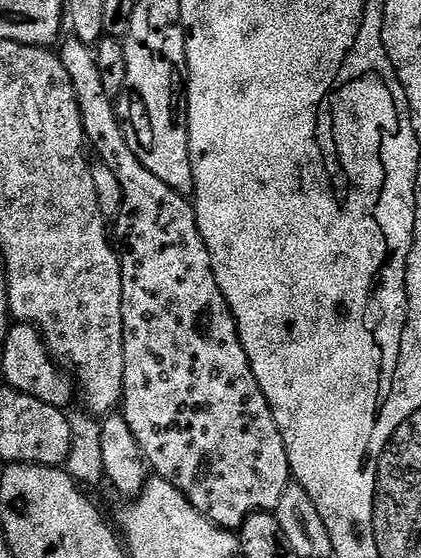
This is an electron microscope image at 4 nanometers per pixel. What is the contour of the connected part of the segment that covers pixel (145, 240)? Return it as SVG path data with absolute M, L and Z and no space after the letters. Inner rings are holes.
M67 36L61 42L60 56L64 63L64 71L68 71L68 79L72 79L72 87L76 91L78 106L82 112L82 126L86 132L87 142L98 148L98 153L106 157L118 185L122 188L122 206L118 209L118 237L122 240L120 245L120 260L122 262L122 314L124 315L124 387L122 388L122 404L120 416L126 420L128 427L132 427L132 435L136 439L143 458L157 476L163 477L172 486L179 489L192 507L202 516L206 516L213 524L222 529L233 531L241 530L244 522L254 513L274 513L278 508L284 491L292 483L288 451L284 439L280 435L280 427L276 427L276 419L268 407L268 399L260 391L260 383L256 383L256 375L248 363L248 355L242 346L238 334L238 324L229 303L224 299L220 287L216 283L216 275L212 271L212 259L208 255L208 247L198 230L198 220L194 214L193 204L183 194L172 191L168 183L156 179L140 159L136 159L136 151L128 147L126 130L122 123L119 110L116 108L115 98L109 97L104 91L103 76L100 75L100 66L97 55L91 46L85 45L79 37Z

